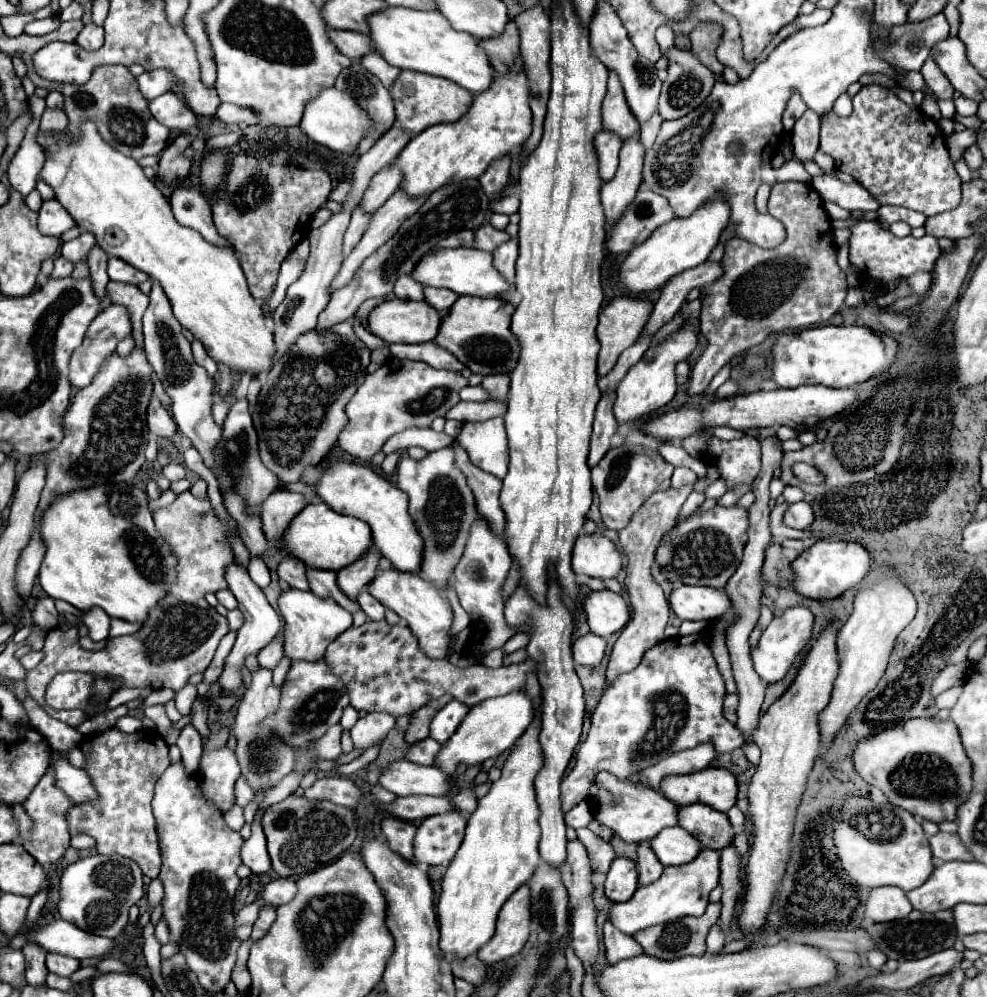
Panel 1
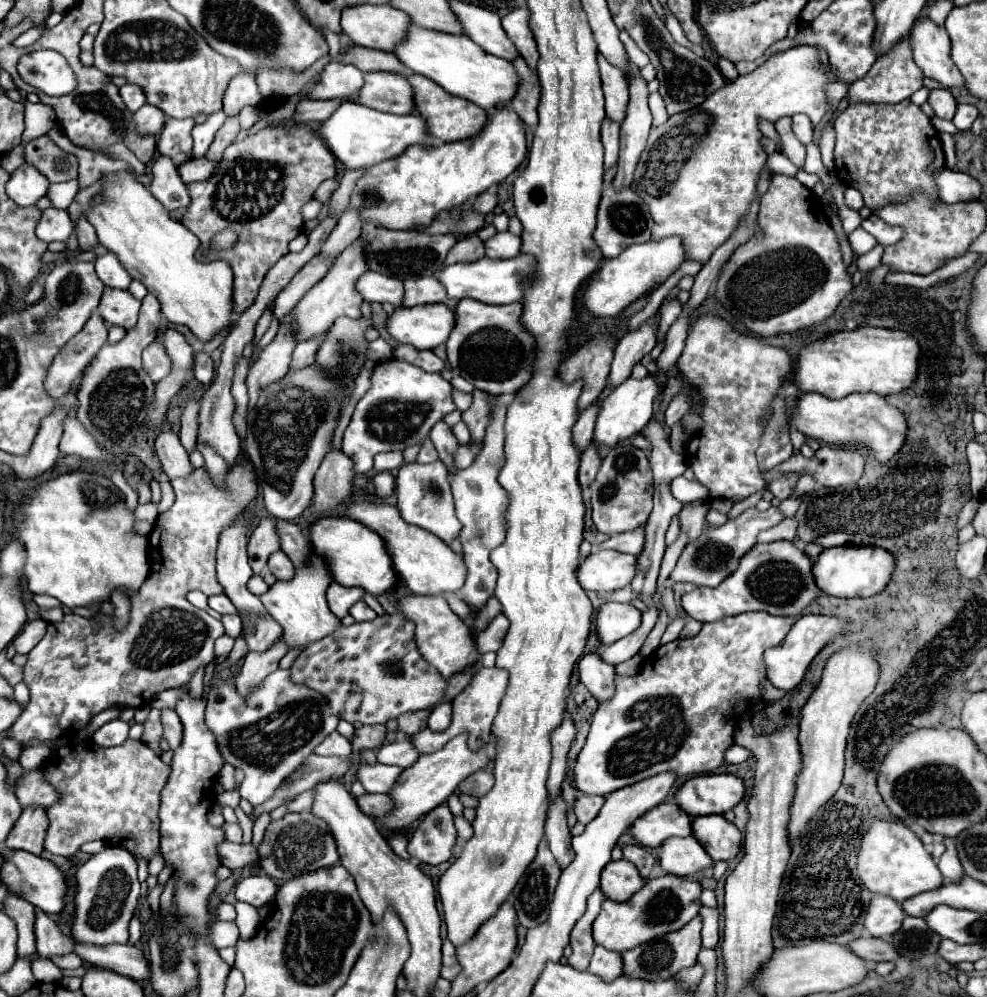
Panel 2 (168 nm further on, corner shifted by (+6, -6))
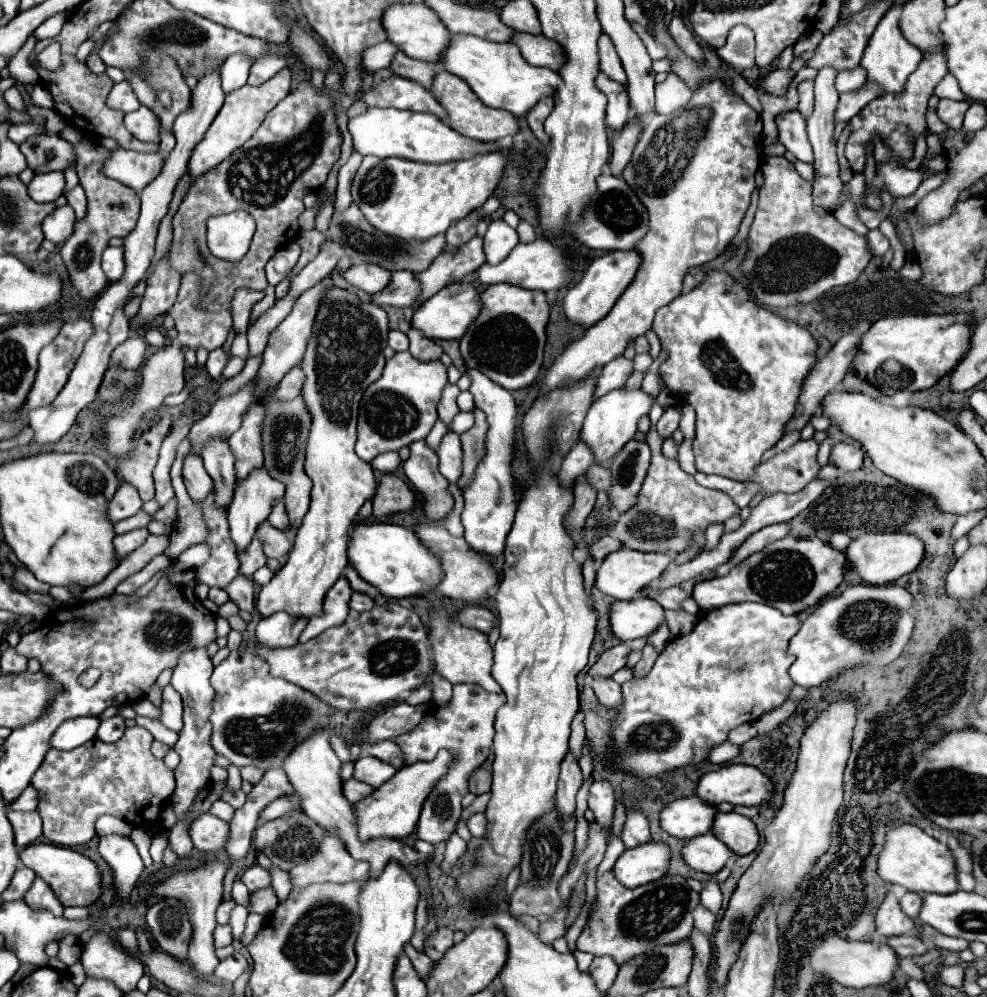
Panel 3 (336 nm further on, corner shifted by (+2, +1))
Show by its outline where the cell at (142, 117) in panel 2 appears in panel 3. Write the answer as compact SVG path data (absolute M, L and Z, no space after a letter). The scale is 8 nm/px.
M140 106L134 112L128 112L124 116L124 126L144 142L160 142L160 118L148 110L146 106Z

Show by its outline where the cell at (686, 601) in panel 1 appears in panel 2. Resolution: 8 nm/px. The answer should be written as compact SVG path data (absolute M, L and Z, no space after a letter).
M774 541L766 545L754 545L742 559L738 569L724 579L718 587L696 587L694 591L686 593L682 597L684 611L700 621L720 621L726 615L740 615L746 611L766 611L770 615L778 617L794 617L804 611L816 597L820 595L820 589L816 585L814 573L812 573L814 561L798 549L792 541Z

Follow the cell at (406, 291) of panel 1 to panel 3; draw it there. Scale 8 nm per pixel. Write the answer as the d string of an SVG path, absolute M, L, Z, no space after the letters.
M356 264L356 266L348 268L342 276L352 286L356 286L368 294L378 294L392 280L392 274L388 270L384 270L380 266L372 266L372 264Z

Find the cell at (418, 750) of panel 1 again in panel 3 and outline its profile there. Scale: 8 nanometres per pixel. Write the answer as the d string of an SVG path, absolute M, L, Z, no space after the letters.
M382 740L382 742L376 742L368 748L368 754L392 764L394 768L402 768L404 766L404 754L402 750L396 746L394 740Z

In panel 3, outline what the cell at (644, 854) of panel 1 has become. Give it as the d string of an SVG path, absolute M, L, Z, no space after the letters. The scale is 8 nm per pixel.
M628 810L626 812L626 824L622 830L622 842L626 848L636 848L640 844L650 842L650 830L648 820L642 816L640 810Z

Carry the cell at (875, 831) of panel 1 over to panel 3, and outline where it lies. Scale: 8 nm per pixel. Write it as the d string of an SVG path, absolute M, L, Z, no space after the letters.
M902 824L886 832L886 842L878 854L878 876L884 882L908 886L942 886L942 888L908 888L910 892L940 892L950 894L958 890L956 882L956 866L952 852L946 844L928 836L924 830L912 824Z

